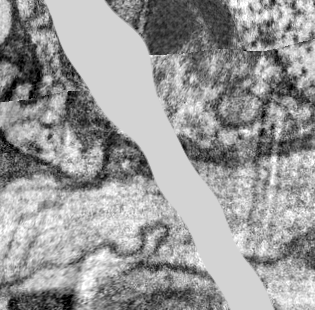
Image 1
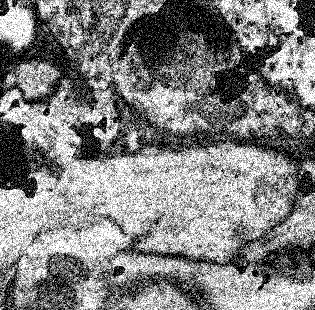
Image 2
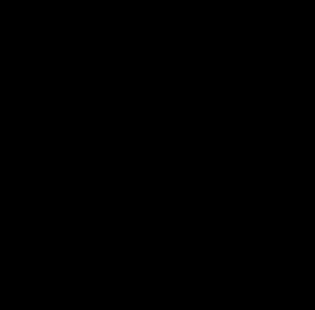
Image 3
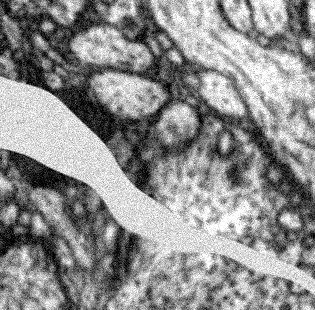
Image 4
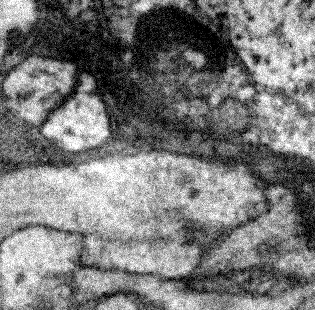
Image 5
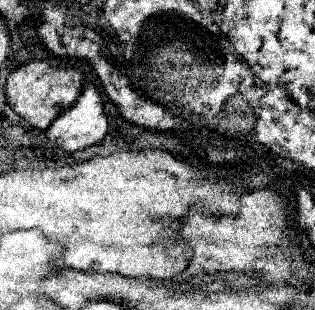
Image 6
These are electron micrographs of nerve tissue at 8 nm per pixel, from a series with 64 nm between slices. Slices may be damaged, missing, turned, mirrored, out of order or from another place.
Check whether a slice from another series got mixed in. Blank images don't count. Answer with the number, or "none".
4

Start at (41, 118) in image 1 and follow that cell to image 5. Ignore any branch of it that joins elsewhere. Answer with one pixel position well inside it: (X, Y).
(81, 122)

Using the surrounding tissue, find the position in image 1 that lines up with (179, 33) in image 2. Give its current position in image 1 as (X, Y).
(192, 21)

